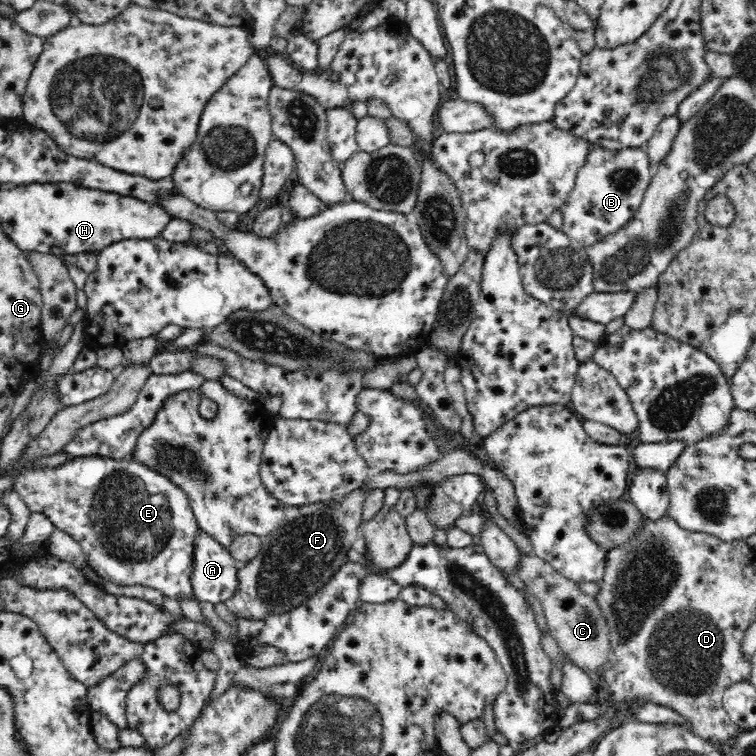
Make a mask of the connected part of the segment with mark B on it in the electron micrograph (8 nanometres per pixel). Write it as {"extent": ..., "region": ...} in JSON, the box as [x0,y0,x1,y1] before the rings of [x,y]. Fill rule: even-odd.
{"extent":[559,143,653,249],"region":[[[589,143],[586,162],[578,168],[574,188],[560,208],[562,224],[559,230],[584,249],[614,234],[638,210],[653,171],[644,147],[614,151]]]}

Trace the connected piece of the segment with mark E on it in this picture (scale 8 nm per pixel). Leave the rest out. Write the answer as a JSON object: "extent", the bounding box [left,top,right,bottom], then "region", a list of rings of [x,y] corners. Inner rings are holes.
{"extent":[14,456,199,600],"region":[[[104,456],[74,457],[68,464],[64,464],[62,467],[56,467],[54,470],[48,468],[48,470],[26,472],[26,474],[18,476],[18,478],[16,478],[16,484],[14,484],[14,490],[20,495],[20,499],[24,501],[25,506],[31,513],[46,515],[46,517],[50,518],[50,521],[54,523],[56,529],[69,534],[76,542],[80,543],[89,561],[89,566],[94,569],[98,575],[110,579],[111,583],[124,586],[141,585],[142,587],[154,588],[162,595],[176,598],[176,600],[180,597],[193,598],[190,572],[192,572],[194,538],[196,538],[196,532],[198,532],[199,527],[192,513],[192,508],[190,508],[188,504],[188,497],[183,495],[182,490],[179,490],[169,478],[153,472],[151,468],[137,464],[136,461],[130,458],[118,461],[105,458]]]}

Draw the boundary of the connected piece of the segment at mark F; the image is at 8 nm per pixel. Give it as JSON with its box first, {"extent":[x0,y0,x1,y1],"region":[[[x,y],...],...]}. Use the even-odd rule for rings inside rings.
{"extent":[224,487,368,620],"region":[[[364,487],[352,492],[339,503],[314,503],[286,507],[285,518],[280,526],[261,537],[262,546],[258,554],[250,562],[238,566],[238,572],[236,572],[237,590],[232,597],[224,602],[228,610],[235,616],[248,620],[262,620],[268,614],[288,612],[322,589],[331,580],[332,574],[338,570],[338,566],[346,564],[346,561],[350,560],[347,556],[349,551],[361,540],[361,533],[357,530],[362,523],[362,506],[368,492],[367,487]]]}

